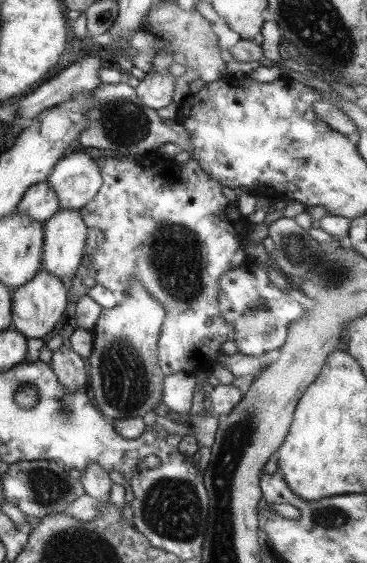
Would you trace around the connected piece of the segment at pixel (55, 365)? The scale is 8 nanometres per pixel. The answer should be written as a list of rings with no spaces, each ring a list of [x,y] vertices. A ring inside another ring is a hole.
[[[60,347],[52,354],[47,354],[47,364],[66,392],[86,387],[88,375],[85,360],[69,348]]]

